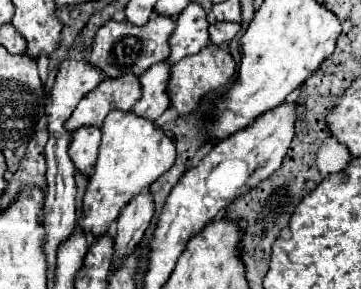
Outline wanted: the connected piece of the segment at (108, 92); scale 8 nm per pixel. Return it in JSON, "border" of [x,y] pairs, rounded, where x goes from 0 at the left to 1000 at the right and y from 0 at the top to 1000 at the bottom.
{"border":[[[380,260],[285,273],[274,301],[263,301],[258,315],[247,315],[247,329],[224,343],[202,398],[191,405],[191,426],[180,426],[180,446],[202,460],[219,439],[263,439],[263,433],[280,439],[302,384],[313,377],[363,384],[385,336],[391,336],[391,294]]]}

